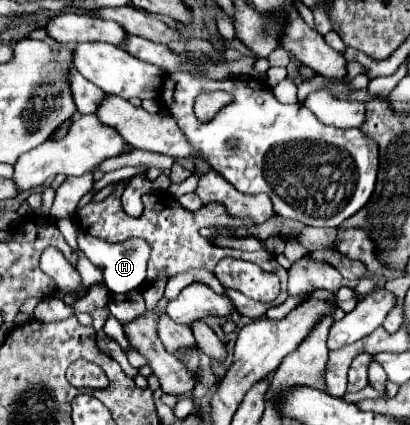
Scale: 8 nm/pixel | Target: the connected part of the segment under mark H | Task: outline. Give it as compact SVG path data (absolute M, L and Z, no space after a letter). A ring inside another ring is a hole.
M79 231L77 235L79 249L89 257L91 263L103 267L103 279L111 293L129 293L133 289L139 289L147 281L147 259L149 259L149 247L141 239L129 239L127 243L103 243L101 239L95 239L93 235Z

